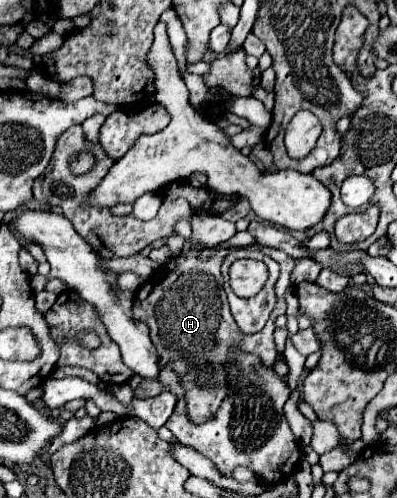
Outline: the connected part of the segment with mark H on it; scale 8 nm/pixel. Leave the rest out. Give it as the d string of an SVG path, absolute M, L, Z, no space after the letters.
M191 249L185 257L177 255L171 257L165 265L161 265L149 281L143 283L139 289L135 303L133 303L133 317L141 323L145 323L151 331L151 341L157 349L157 359L159 367L163 369L165 365L173 369L185 389L185 399L187 399L187 417L191 423L199 425L205 423L213 417L213 413L221 407L223 397L227 395L229 381L227 381L227 371L225 363L229 359L229 351L241 351L241 353L253 353L261 359L261 365L267 369L273 369L277 351L273 343L273 331L275 331L275 319L285 313L287 303L285 303L285 291L291 285L291 271L295 267L295 261L281 251L269 249L269 255L281 265L281 277L275 285L277 293L277 307L273 309L267 325L253 333L253 335L243 335L231 313L229 313L229 303L223 291L223 277L221 277L221 263L225 259L225 251L221 249L215 253L209 261L201 261L197 253Z

